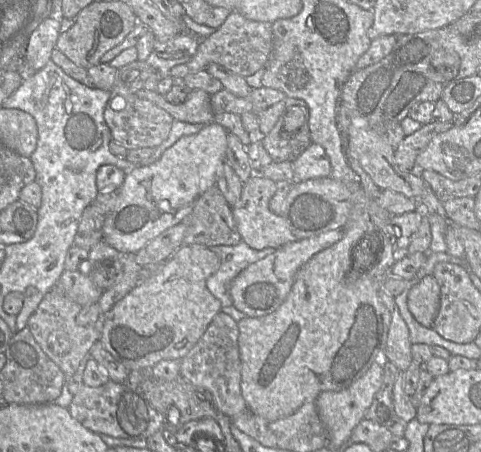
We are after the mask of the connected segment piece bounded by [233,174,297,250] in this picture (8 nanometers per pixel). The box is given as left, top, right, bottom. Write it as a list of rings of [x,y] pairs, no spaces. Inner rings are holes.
[[[254,174],[244,183],[240,198],[233,207],[234,219],[242,240],[253,249],[279,248],[297,240],[284,217],[270,210],[269,203],[276,191],[277,185],[275,181],[262,175]]]

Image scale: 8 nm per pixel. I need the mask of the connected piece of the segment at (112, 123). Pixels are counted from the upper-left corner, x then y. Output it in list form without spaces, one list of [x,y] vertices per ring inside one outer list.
[[[117,78],[110,92],[104,119],[112,139],[127,150],[161,145],[168,138],[174,122],[174,118],[167,111],[149,100],[136,96],[131,91],[130,85],[120,78]]]

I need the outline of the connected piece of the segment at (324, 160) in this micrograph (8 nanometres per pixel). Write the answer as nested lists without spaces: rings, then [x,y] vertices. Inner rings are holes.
[[[312,142],[307,149],[293,161],[293,181],[302,182],[313,178],[331,176],[332,168],[325,149]]]

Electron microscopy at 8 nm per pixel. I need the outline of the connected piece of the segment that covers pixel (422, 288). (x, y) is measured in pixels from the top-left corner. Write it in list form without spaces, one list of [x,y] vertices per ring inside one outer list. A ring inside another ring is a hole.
[[[432,275],[422,277],[407,296],[413,317],[424,327],[432,327],[440,307],[440,286]]]

